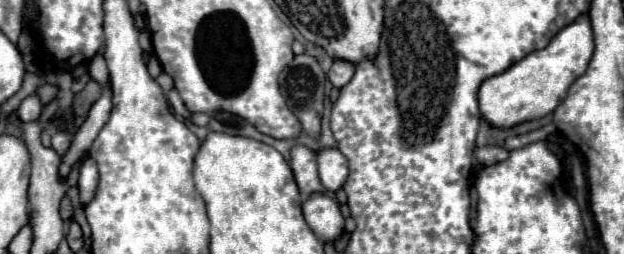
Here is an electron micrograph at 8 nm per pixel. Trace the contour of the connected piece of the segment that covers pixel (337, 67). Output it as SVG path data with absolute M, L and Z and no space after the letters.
M335 59L327 75L329 75L329 81L341 89L345 83L349 83L349 79L353 77L353 71L355 71L355 65L351 61Z

